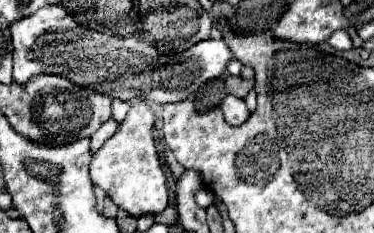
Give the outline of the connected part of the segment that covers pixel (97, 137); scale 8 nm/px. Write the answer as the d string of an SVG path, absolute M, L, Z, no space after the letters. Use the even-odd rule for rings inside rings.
M114 117L108 119L108 123L104 123L94 135L92 135L92 151L98 151L98 147L118 129L118 121Z

